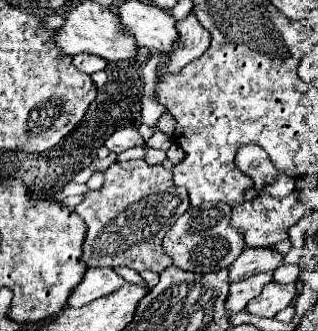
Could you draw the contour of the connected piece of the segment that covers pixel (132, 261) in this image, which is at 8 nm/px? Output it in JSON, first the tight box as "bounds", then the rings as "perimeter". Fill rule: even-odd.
{"bounds":[75,160,187,274],"perimeter":[[[145,160],[111,164],[105,172],[103,188],[99,192],[87,192],[83,202],[75,206],[75,212],[89,228],[83,244],[83,260],[93,268],[127,266],[137,272],[153,270],[161,274],[173,264],[163,252],[161,240],[187,208],[187,190],[181,186],[181,194],[177,194],[171,170],[165,170],[161,164],[151,166]]]}

